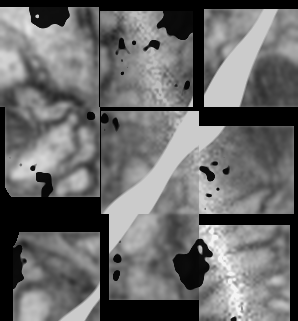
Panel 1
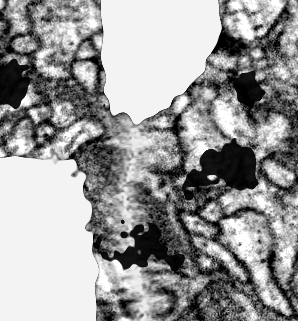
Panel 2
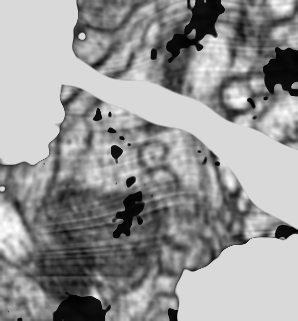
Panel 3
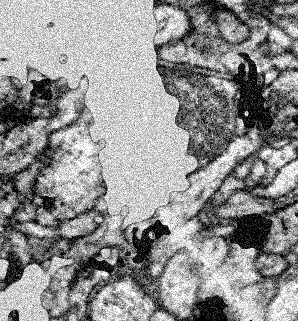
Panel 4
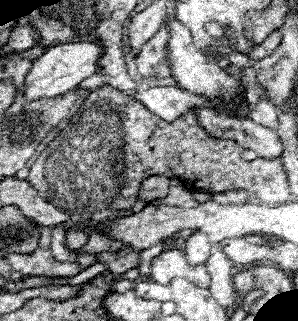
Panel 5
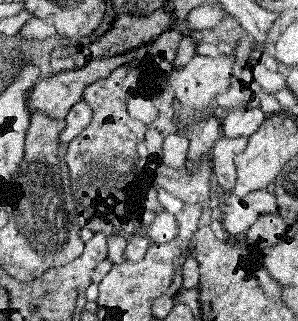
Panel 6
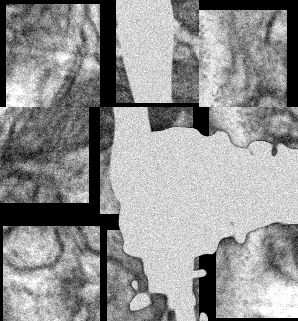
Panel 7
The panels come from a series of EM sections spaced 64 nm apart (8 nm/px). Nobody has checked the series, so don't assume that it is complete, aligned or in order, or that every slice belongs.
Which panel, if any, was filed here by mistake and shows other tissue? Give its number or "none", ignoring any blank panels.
none

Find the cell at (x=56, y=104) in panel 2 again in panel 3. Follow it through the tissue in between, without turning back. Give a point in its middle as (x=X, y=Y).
(x=179, y=212)

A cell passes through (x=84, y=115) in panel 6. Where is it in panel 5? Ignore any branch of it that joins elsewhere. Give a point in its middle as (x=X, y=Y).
(x=170, y=102)

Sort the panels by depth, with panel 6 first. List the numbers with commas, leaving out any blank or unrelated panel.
6, 1, 3, 5, 4, 7, 2

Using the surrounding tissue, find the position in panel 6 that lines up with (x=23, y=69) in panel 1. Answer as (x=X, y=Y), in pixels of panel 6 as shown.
(x=271, y=263)

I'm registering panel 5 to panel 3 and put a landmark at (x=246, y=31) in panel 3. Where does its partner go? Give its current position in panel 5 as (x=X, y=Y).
(x=267, y=246)

